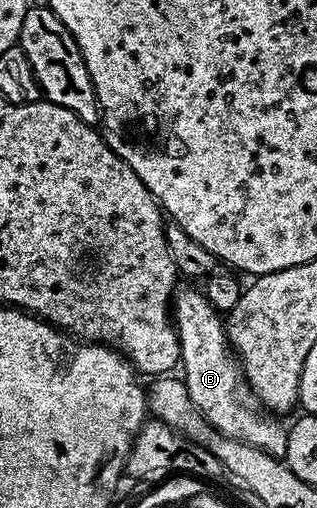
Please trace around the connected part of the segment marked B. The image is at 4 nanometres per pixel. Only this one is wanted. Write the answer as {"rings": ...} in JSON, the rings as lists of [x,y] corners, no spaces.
{"rings":[[[179,288],[172,298],[172,320],[180,343],[180,376],[188,387],[188,395],[194,408],[202,414],[202,418],[225,437],[256,447],[273,457],[285,458],[288,447],[287,426],[285,424],[282,426],[278,422],[281,420],[275,414],[259,406],[257,397],[250,390],[250,384],[246,382],[246,374],[242,372],[241,364],[234,350],[230,348],[230,340],[226,338],[223,314],[214,309],[205,292],[201,288]]]}

